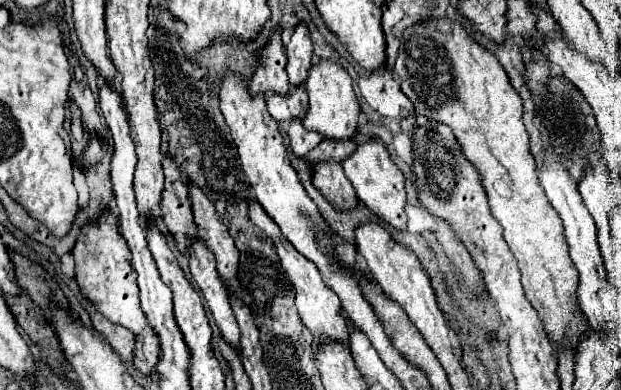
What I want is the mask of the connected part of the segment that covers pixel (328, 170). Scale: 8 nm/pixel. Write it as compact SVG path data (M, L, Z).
M330 161L330 163L320 163L316 167L312 185L326 197L328 203L332 203L340 211L350 211L358 205L354 187L350 185L348 177L344 175L342 165Z

